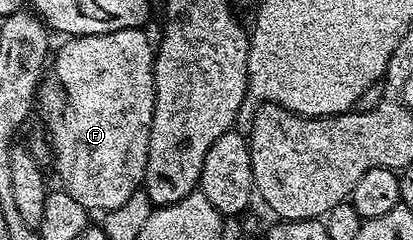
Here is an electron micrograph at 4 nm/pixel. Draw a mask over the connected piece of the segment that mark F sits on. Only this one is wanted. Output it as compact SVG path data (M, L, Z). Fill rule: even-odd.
M128 28L127 30L115 30L111 34L95 34L94 36L78 36L64 41L65 45L61 49L56 49L51 60L51 72L57 79L57 84L61 87L61 105L57 112L49 112L45 116L45 124L49 127L49 144L53 147L53 168L57 171L57 176L61 179L60 187L75 202L79 202L83 207L97 212L113 212L116 208L121 208L133 195L138 195L139 189L145 182L145 171L147 170L147 154L149 153L149 139L151 138L151 122L153 121L153 111L155 110L155 86L153 85L153 57L155 55L154 45L149 44L149 36L141 28Z

